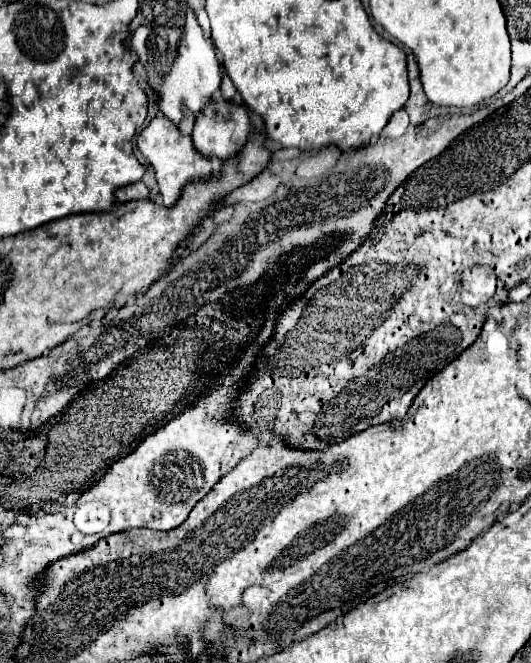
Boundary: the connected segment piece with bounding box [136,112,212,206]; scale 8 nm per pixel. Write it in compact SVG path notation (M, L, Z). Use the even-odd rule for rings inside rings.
M158 112L150 120L150 124L138 134L136 144L138 144L138 150L148 158L148 162L152 164L152 168L156 172L156 182L158 182L164 206L172 206L180 198L180 192L188 180L208 178L212 174L210 160L206 156L200 156L200 152L196 152L196 148L192 144L192 138L180 134L176 124L172 120L168 120L162 112Z

